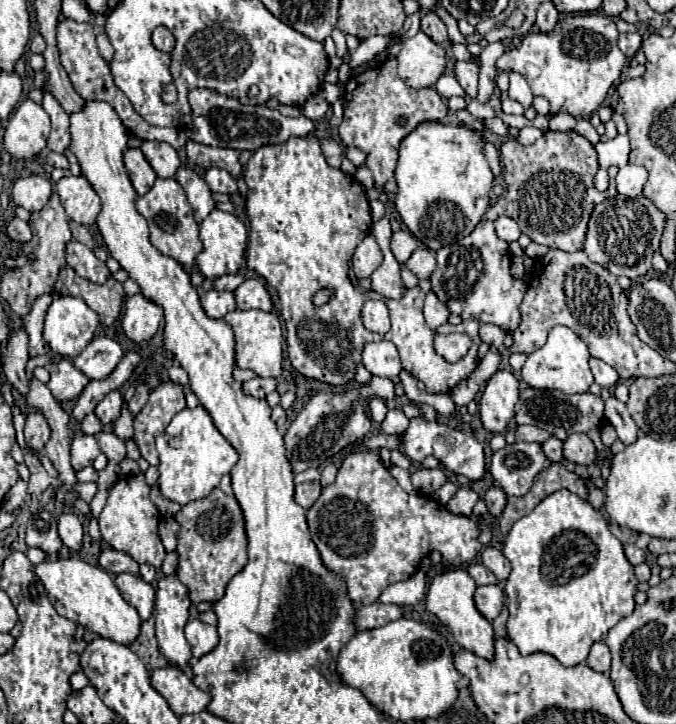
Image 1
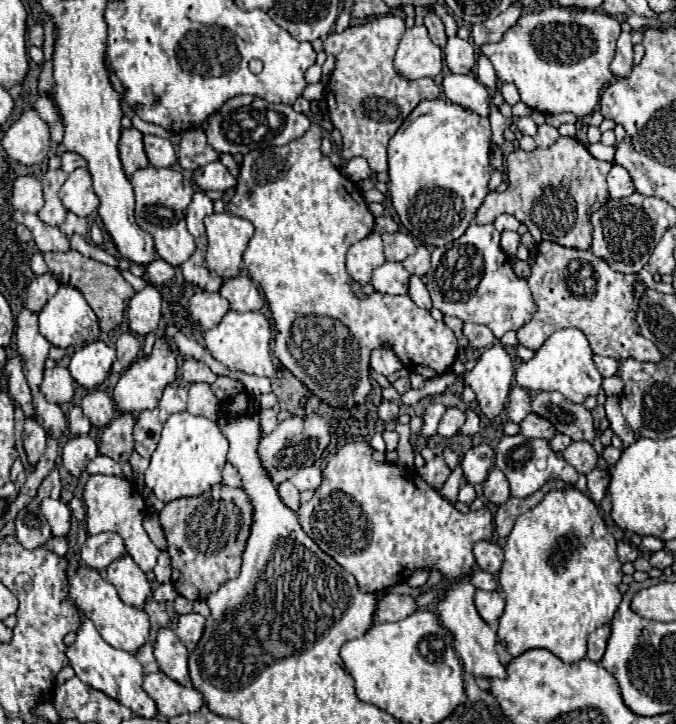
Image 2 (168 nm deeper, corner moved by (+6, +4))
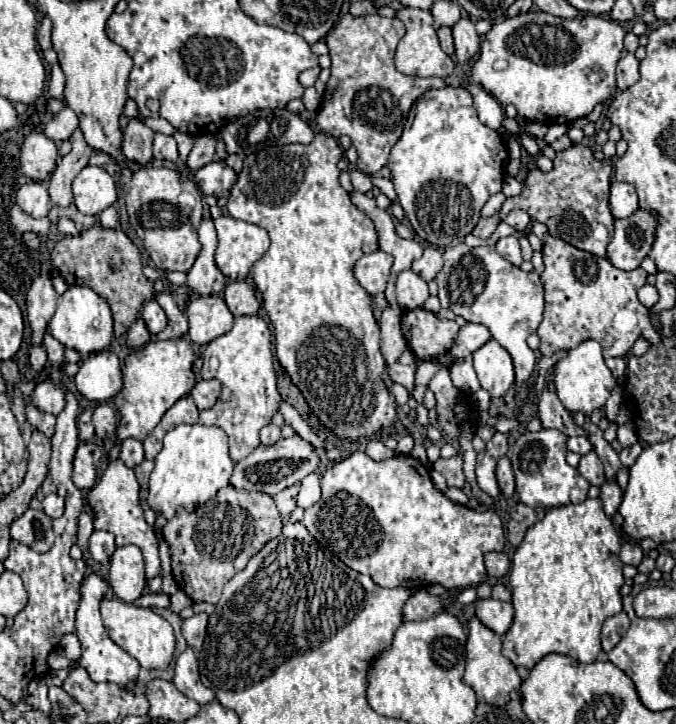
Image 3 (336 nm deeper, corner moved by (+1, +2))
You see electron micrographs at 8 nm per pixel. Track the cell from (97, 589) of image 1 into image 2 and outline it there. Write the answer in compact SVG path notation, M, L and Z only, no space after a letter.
M80 568L70 576L70 598L76 602L78 610L86 614L96 626L96 630L102 634L102 638L120 650L126 650L130 654L136 654L150 638L150 620L148 614L142 608L128 606L118 598L116 588L106 582L96 570Z

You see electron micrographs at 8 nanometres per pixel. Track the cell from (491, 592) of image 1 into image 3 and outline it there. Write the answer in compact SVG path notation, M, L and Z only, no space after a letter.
M487 598L487 600L477 600L475 602L475 614L477 618L495 634L503 636L511 622L513 622L513 604L511 602L501 602L495 598Z

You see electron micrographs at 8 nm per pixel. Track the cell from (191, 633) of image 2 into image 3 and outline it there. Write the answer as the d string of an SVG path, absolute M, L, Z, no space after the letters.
M195 614L193 618L187 618L181 624L181 632L187 644L195 650L201 650L205 640L205 630L207 630L207 614Z

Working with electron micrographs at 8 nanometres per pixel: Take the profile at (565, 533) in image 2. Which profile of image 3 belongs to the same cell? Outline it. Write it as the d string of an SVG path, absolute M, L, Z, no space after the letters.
M587 498L581 504L565 504L547 508L545 516L529 526L523 542L517 546L509 586L513 594L515 620L513 626L503 636L503 656L515 666L533 668L543 656L557 652L571 656L583 664L595 662L601 652L599 630L603 622L621 612L621 586L623 586L623 564L619 560L621 540L613 528L613 522L603 512L603 502L599 498Z

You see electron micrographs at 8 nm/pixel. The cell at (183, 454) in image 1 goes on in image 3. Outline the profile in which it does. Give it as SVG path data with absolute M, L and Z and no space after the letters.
M179 424L165 434L163 450L155 458L147 496L149 506L155 512L159 510L165 518L171 518L179 506L193 510L193 506L205 504L221 490L221 486L229 484L233 466L235 462L229 456L227 434L221 428L203 424Z

